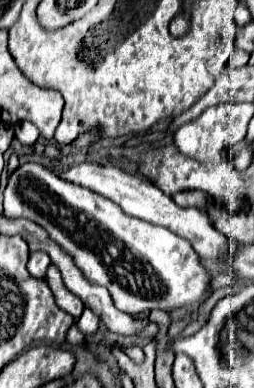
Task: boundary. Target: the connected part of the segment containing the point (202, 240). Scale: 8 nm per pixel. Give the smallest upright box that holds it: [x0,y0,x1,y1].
[60,161,224,261]

